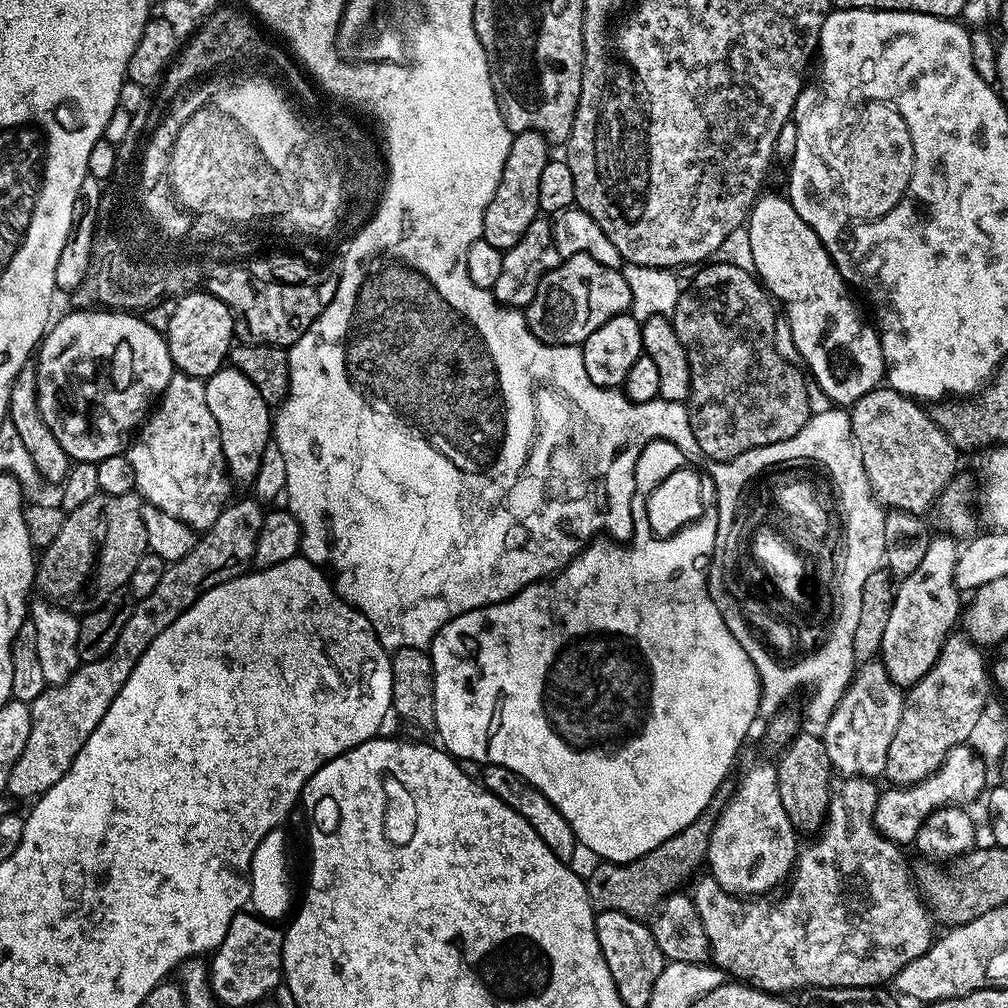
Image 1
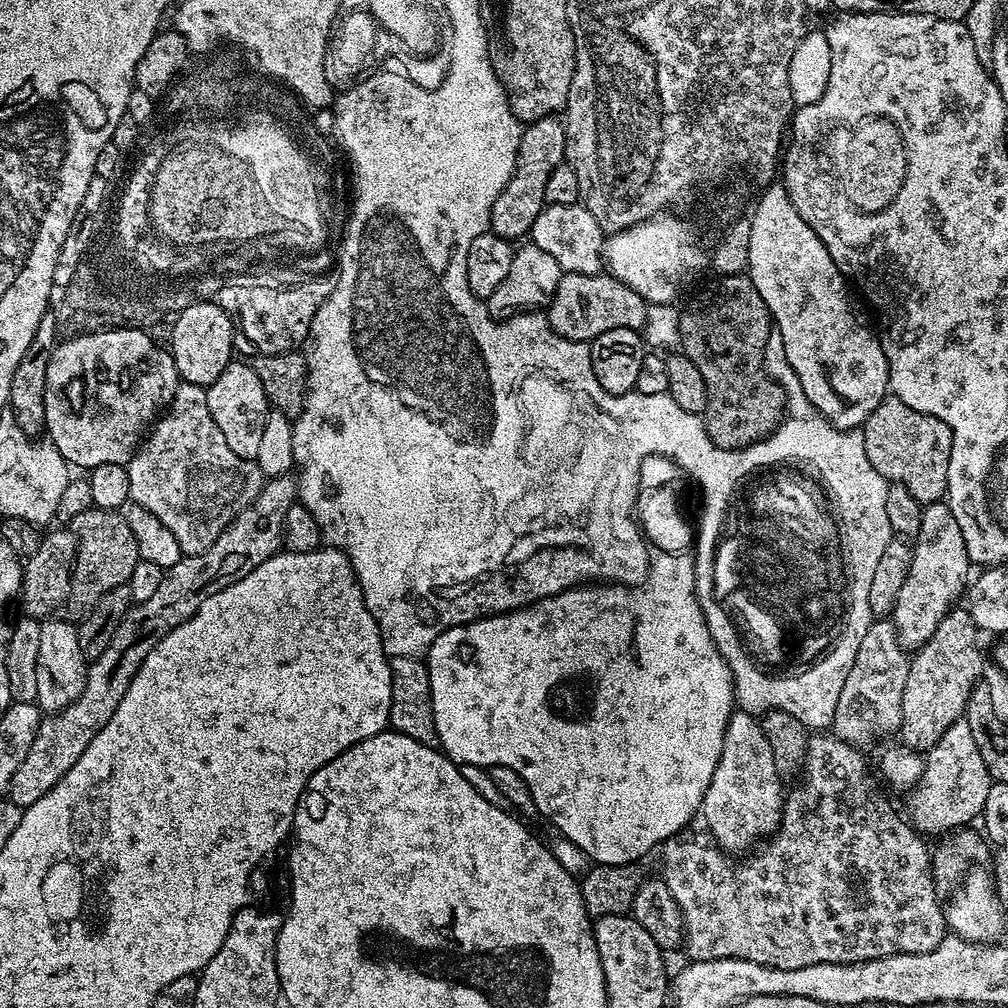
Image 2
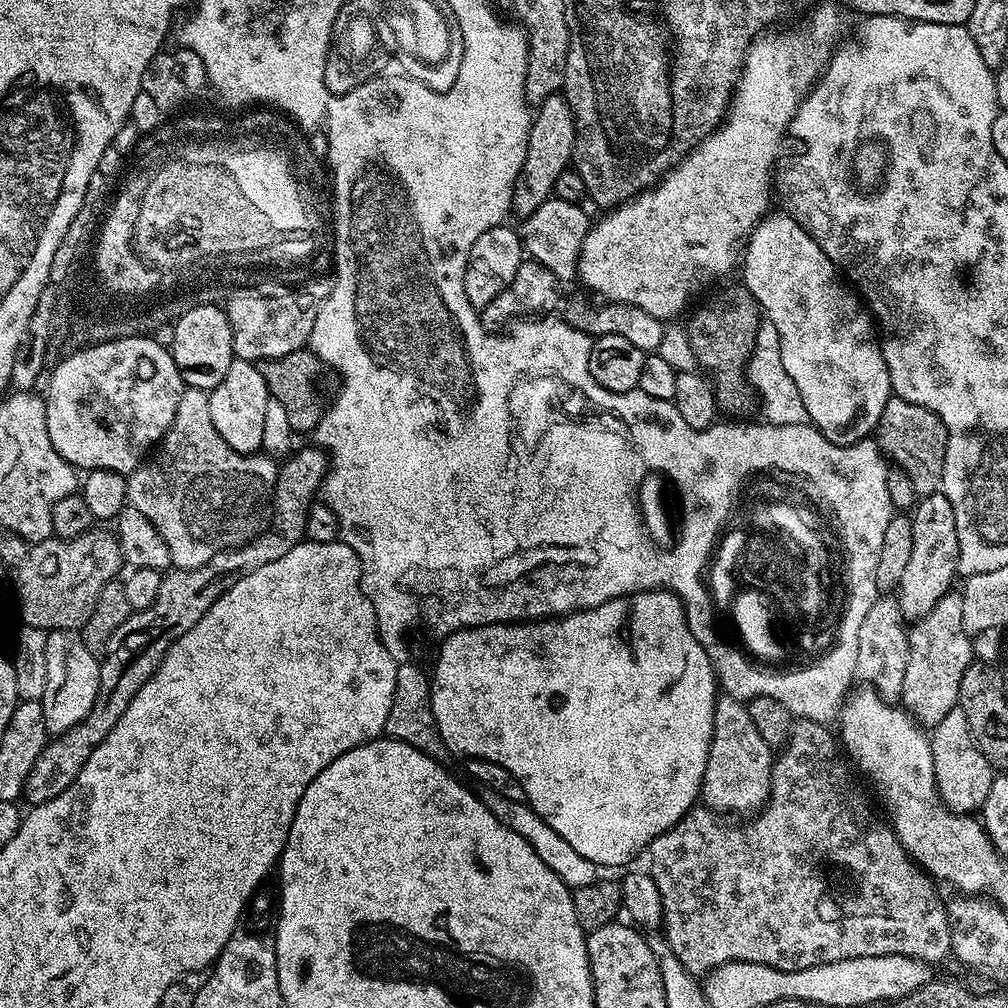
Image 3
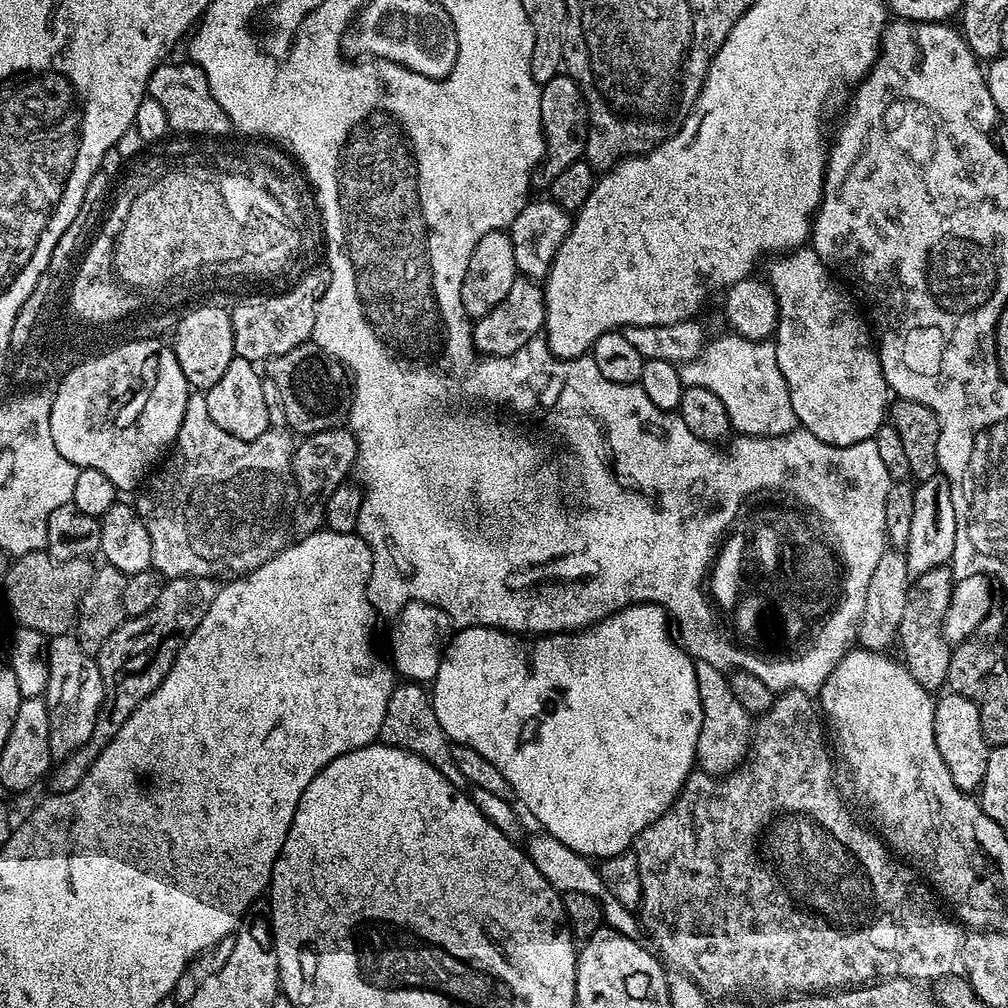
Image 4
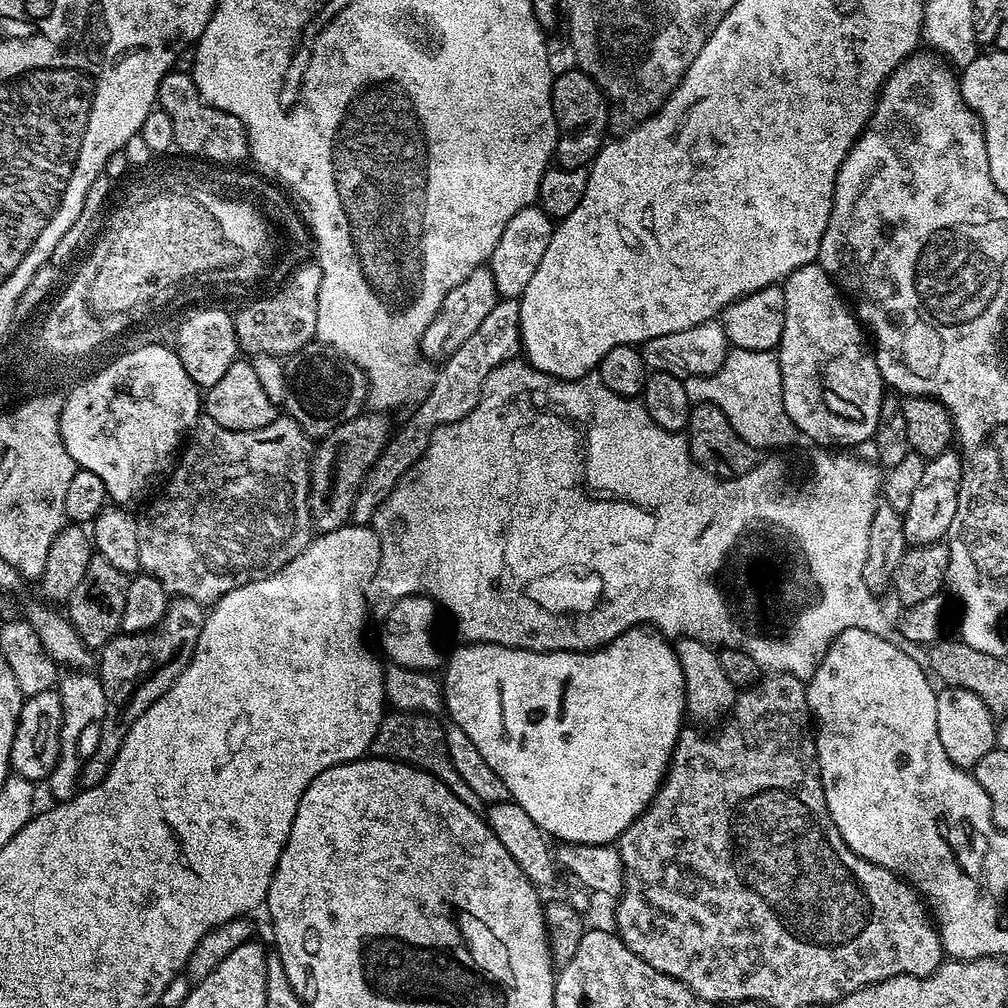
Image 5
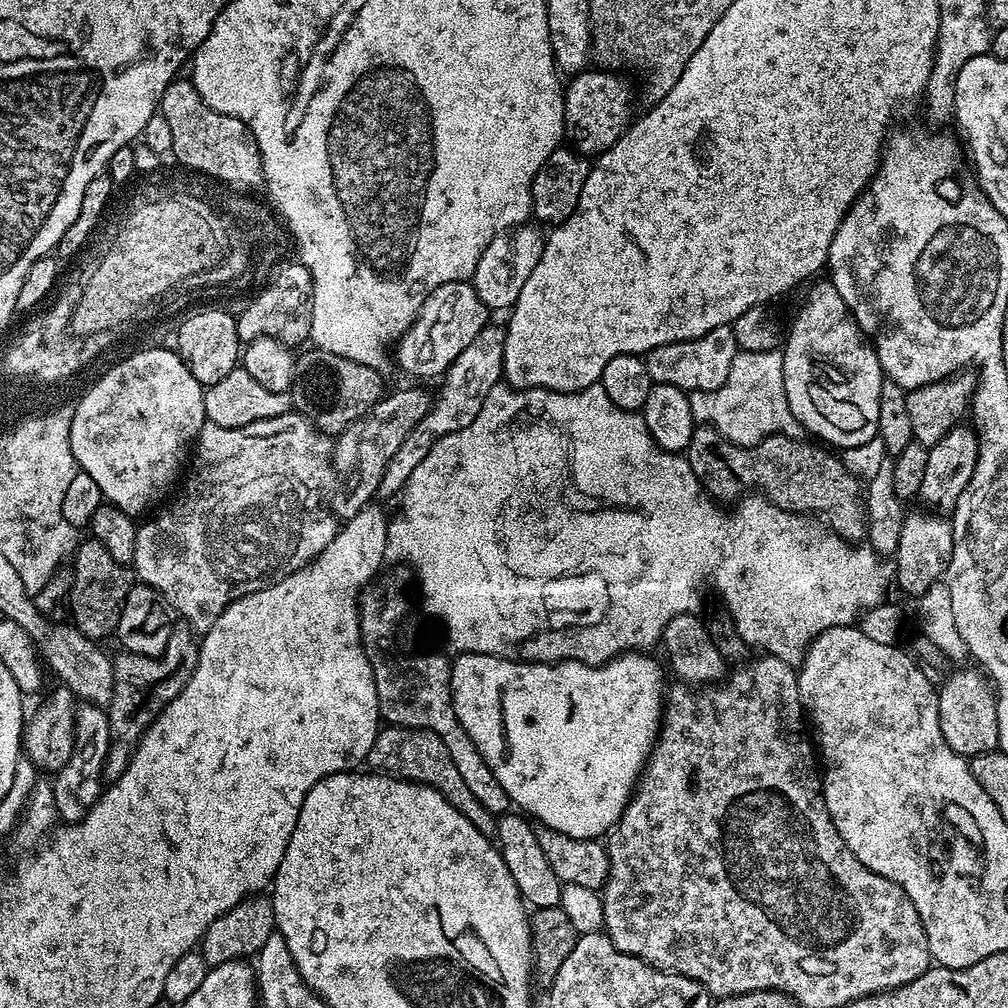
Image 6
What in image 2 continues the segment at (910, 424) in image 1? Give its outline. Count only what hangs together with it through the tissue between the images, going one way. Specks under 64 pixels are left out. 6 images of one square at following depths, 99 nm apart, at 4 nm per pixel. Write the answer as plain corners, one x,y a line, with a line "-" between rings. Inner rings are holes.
887,395
862,426
866,458
885,480
906,486
921,506
945,499
948,490
948,467
952,431
946,422
918,410
910,410
906,402

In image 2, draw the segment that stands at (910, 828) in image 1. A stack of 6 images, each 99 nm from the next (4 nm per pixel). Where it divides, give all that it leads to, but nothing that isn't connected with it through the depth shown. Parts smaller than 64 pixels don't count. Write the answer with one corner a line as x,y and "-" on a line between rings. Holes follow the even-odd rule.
964,718
954,722
932,748
927,749
924,773
915,788
907,793
907,819
921,834
940,832
947,834
979,821
984,814
986,797
994,781
988,773
982,753
974,742
974,734

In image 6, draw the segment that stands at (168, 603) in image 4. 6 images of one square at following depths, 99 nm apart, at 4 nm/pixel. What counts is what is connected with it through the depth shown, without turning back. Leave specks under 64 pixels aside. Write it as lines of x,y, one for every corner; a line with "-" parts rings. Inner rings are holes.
180,622
173,627
162,654
143,656
121,651
120,657
112,660
114,690
112,703
106,708
110,726
110,746
104,763
105,781
117,780
126,770
136,752
137,744
144,736
144,731
156,721
156,716
166,705
178,698
186,682
190,682
199,653
197,637
187,624

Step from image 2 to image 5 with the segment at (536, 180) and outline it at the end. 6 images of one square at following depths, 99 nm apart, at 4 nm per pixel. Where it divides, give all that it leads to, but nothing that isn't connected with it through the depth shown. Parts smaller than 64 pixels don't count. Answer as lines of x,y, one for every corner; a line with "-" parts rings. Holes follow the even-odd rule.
571,71
564,72
561,76
559,73
552,81
552,105
556,115
556,127
560,130
572,128
569,132
561,131
557,135
554,160
561,168
584,168
595,160
609,135
608,100
600,91
600,87
584,72

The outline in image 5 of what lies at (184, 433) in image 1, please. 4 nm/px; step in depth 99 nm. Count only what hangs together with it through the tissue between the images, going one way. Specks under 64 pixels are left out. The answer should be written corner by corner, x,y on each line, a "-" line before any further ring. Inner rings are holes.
207,414
197,416
182,455
167,477
168,492
145,510
144,517
139,517
141,569
158,578
173,597
185,596
205,606
215,604
238,586
282,570
314,539
308,513
309,467
309,437
287,414
277,415
270,426
258,430
226,430

